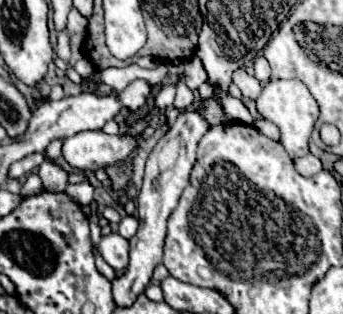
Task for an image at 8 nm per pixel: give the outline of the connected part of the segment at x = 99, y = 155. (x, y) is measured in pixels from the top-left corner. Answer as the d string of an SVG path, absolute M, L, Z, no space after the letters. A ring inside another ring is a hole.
M103 130L79 132L63 140L63 158L79 170L97 170L129 158L135 144L133 136L109 136Z

